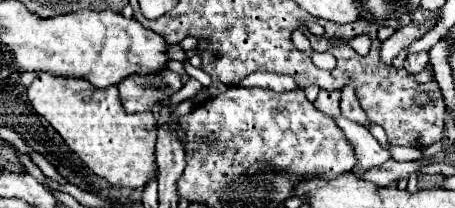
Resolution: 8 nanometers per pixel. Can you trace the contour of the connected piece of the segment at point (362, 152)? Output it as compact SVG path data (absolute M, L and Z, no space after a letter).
M336 118L336 124L342 128L342 132L346 134L346 138L350 140L350 144L354 146L356 150L356 158L358 158L358 164L356 168L352 170L356 176L362 172L362 170L368 170L372 166L378 166L378 164L384 164L388 158L390 158L390 152L386 148L382 148L378 144L378 140L370 134L370 130L366 130L364 126L356 126L354 122L346 120L346 118Z

